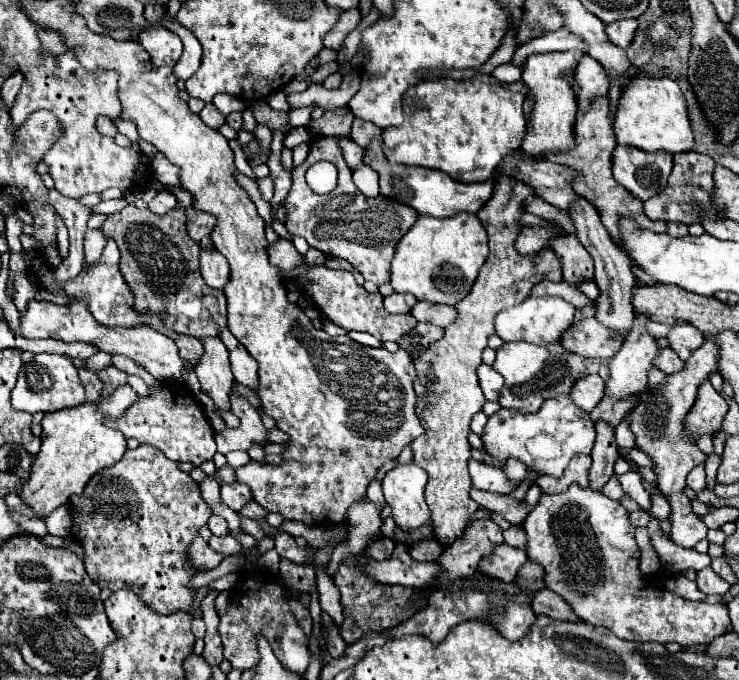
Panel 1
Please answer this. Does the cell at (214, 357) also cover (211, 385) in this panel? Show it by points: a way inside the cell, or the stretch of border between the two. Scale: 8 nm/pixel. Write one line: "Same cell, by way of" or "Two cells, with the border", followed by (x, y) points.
Same cell, by way of (212, 371)

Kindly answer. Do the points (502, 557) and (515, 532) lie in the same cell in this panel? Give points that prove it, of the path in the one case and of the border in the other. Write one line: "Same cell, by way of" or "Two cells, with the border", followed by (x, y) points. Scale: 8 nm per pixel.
Two cells, with the border (504, 542), (510, 545), (510, 547), (525, 550)

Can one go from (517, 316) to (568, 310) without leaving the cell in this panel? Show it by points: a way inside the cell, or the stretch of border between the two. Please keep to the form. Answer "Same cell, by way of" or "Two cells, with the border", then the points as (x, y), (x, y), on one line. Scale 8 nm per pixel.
Same cell, by way of (543, 312)

